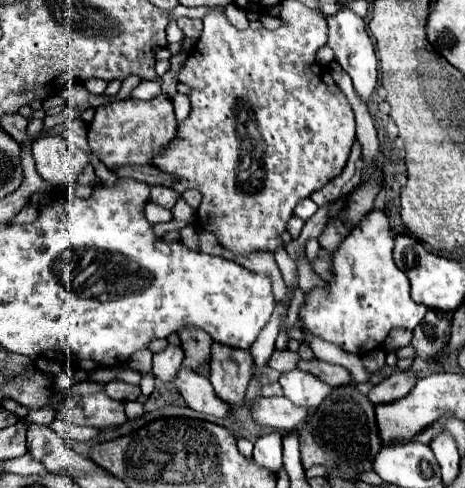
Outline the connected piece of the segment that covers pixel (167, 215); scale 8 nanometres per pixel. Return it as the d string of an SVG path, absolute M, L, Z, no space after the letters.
M149 202L149 204L145 206L145 216L147 216L147 220L149 220L151 224L159 224L159 222L171 222L171 218L173 218L171 210L159 208L159 206L157 206L157 204L153 204L153 202Z

